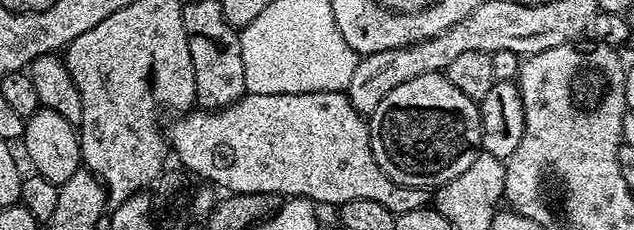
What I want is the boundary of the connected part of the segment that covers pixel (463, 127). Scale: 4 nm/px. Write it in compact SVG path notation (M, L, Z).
M443 72L418 75L402 83L402 87L394 87L370 115L370 147L378 167L394 183L415 189L435 191L450 179L458 179L481 153L483 139L479 104L464 95Z

